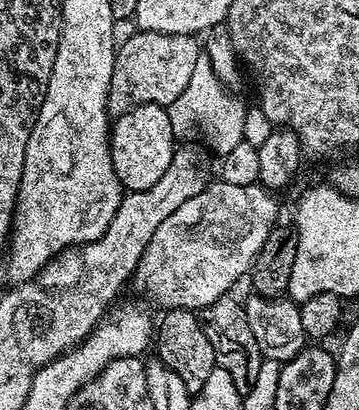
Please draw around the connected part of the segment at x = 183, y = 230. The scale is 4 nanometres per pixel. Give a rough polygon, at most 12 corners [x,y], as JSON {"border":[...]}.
{"border":[[211,181],[152,236],[136,282],[198,312],[274,231],[261,184]]}

